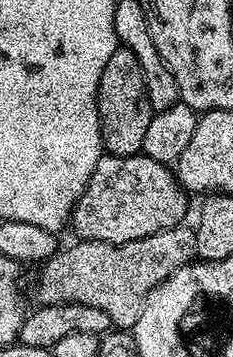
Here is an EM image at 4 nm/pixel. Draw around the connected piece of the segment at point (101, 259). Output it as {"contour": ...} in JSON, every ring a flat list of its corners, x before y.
{"contour":[[185,223,178,224,175,228,168,230,160,230,156,234,148,234,144,238,136,238,132,242,124,242,123,244,105,244,103,240,78,240,74,242,71,248,63,247,54,253,49,260,41,265,42,273,38,276,38,285,35,286,34,292,38,295,36,298,38,304,83,304,84,306,96,306,96,310,104,310,104,314,108,314,111,325,118,330,133,329,134,323,140,318,140,310,144,310,144,302,148,298,148,294,152,294,152,290,156,290,156,286,160,286,160,282,164,282,172,274,176,274,176,270,180,270,184,265,191,263,195,259,194,247,196,246,196,238,194,237,194,228]]}

